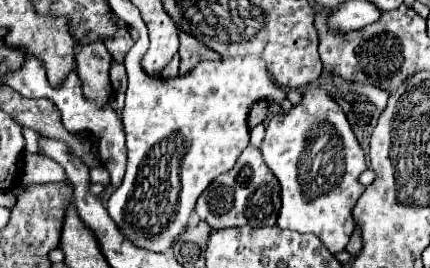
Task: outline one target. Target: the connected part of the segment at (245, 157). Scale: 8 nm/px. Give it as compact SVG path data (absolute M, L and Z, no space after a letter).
M248 145L238 157L236 165L216 177L210 187L200 195L196 203L196 213L202 221L206 221L214 229L228 227L272 227L276 225L280 213L280 183L266 167L260 149Z

